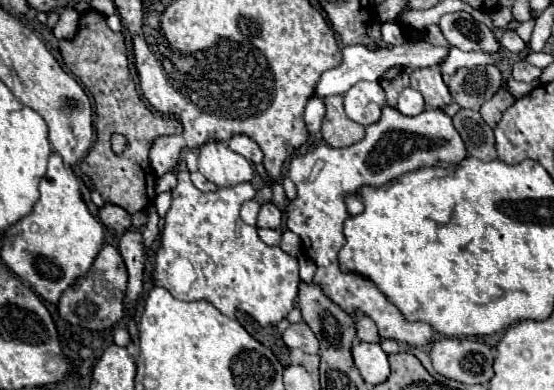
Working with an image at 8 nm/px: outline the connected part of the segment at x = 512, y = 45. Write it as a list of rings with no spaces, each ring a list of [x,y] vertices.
[[[504,30],[502,38],[500,38],[500,44],[510,52],[522,52],[522,40],[514,30]]]

